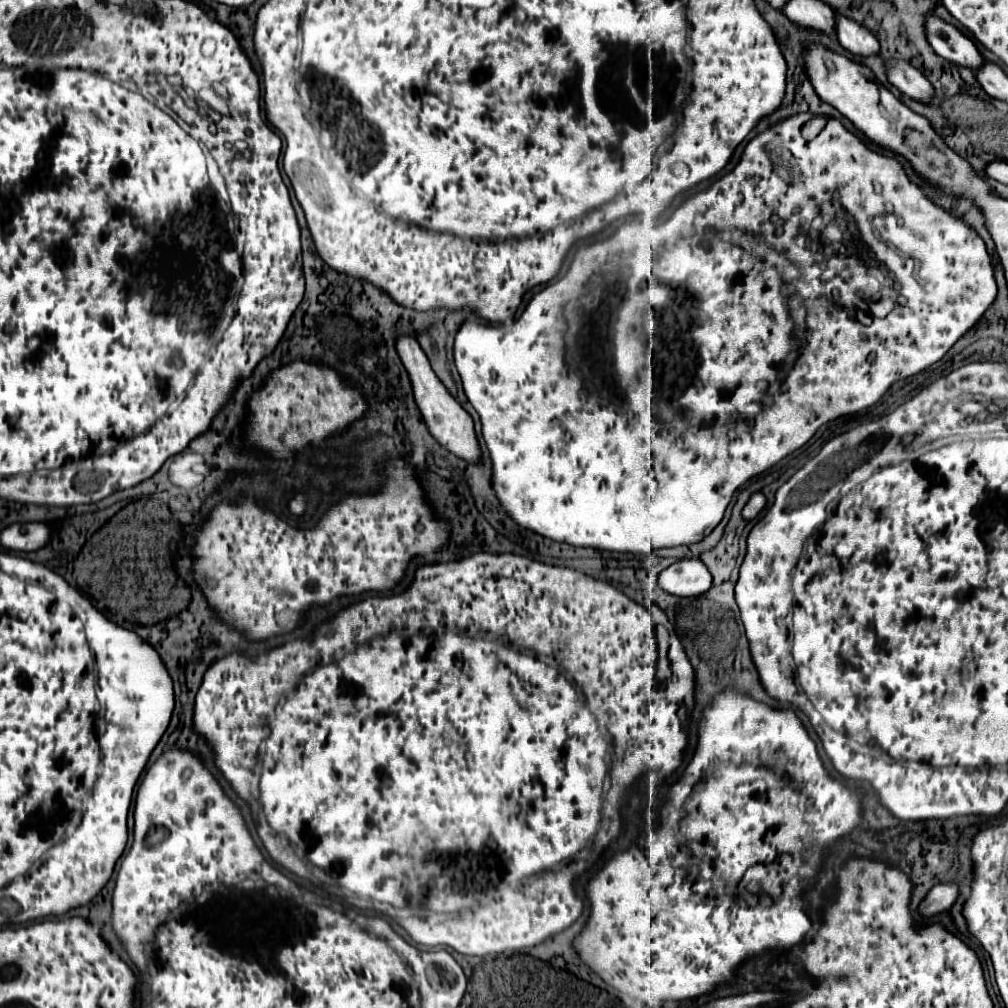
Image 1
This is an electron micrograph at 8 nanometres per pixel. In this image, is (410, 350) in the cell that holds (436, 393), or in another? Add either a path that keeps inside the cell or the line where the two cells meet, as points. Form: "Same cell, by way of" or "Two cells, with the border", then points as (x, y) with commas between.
Same cell, by way of (424, 379), (414, 369)

